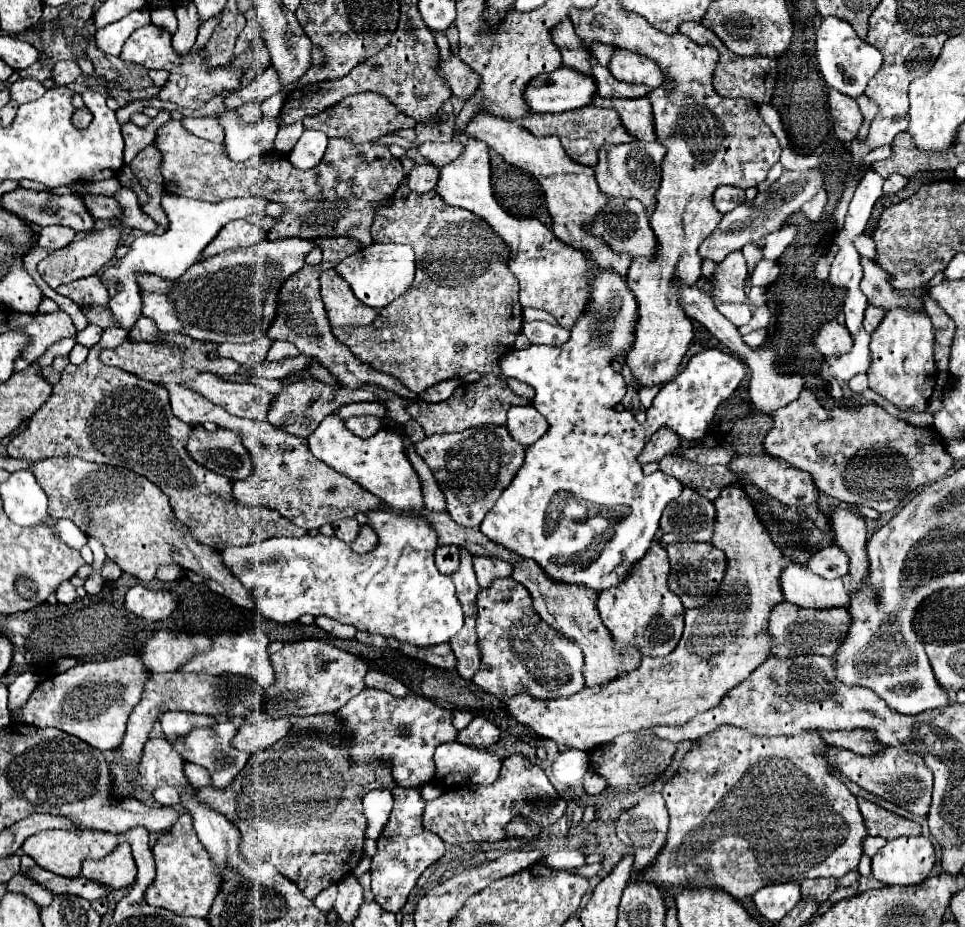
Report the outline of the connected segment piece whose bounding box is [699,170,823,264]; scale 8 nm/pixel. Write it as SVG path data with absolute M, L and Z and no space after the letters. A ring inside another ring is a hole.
M785 170L783 176L769 188L767 194L757 194L753 206L747 206L745 202L741 206L737 206L735 210L723 214L719 226L713 230L711 236L707 236L703 240L703 244L699 246L699 256L713 260L713 262L723 262L723 258L729 252L737 252L741 250L747 242L759 242L759 238L779 230L785 220L793 214L799 212L801 206L813 198L813 194L823 186L823 174L821 170L809 170L809 172L789 172Z

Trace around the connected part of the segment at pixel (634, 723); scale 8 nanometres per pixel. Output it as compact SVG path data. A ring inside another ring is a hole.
M739 484L725 486L715 500L717 522L713 544L725 552L727 556L727 574L723 578L721 590L715 598L711 598L705 606L693 608L685 612L685 632L681 636L679 646L663 658L643 658L641 666L627 676L619 676L603 686L583 688L581 692L567 696L567 698L531 698L529 694L515 694L511 698L501 698L503 708L509 718L517 720L519 724L533 728L535 734L549 738L561 746L573 746L579 750L591 750L603 742L611 742L617 734L635 732L653 726L683 726L699 712L707 712L723 700L733 686L745 680L755 668L759 668L771 650L771 638L767 636L769 614L775 604L783 602L783 594L779 588L779 576L783 566L787 566L787 558L783 552L773 544L769 532L757 518L755 506L747 496L745 488Z

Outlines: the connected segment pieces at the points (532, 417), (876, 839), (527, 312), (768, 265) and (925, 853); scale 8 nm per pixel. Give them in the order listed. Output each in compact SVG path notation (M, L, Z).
M529 404L529 406L513 406L509 410L509 432L515 442L521 446L535 444L547 432L547 420Z
M869 836L869 838L865 838L865 842L863 842L863 852L869 854L869 856L873 856L885 842L887 842L887 840L881 838L881 836Z
M523 308L523 318L525 322L531 322L531 320L545 320L549 324L557 324L557 320L545 312L545 310L537 310L537 308Z
M761 260L759 266L755 268L755 272L751 274L749 286L769 286L779 274L779 264L777 262L769 262L769 260Z
M925 836L889 840L871 862L871 876L885 886L923 882L935 864L935 850Z

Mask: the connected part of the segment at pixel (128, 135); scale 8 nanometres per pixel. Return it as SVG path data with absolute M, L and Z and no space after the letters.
M161 110L145 128L139 128L139 126L135 126L131 122L121 126L123 138L125 138L125 162L127 164L129 164L129 160L133 156L137 156L143 148L147 148L153 142L155 134L157 134L157 128L163 126L169 118L171 118L171 114L167 110Z

